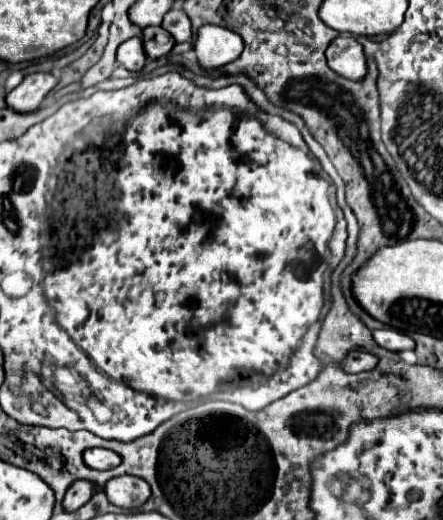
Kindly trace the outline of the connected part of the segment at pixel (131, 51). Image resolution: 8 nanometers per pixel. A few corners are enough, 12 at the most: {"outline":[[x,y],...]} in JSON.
{"outline":[[131,37],[117,49],[117,61],[141,71],[147,61],[143,39]]}

